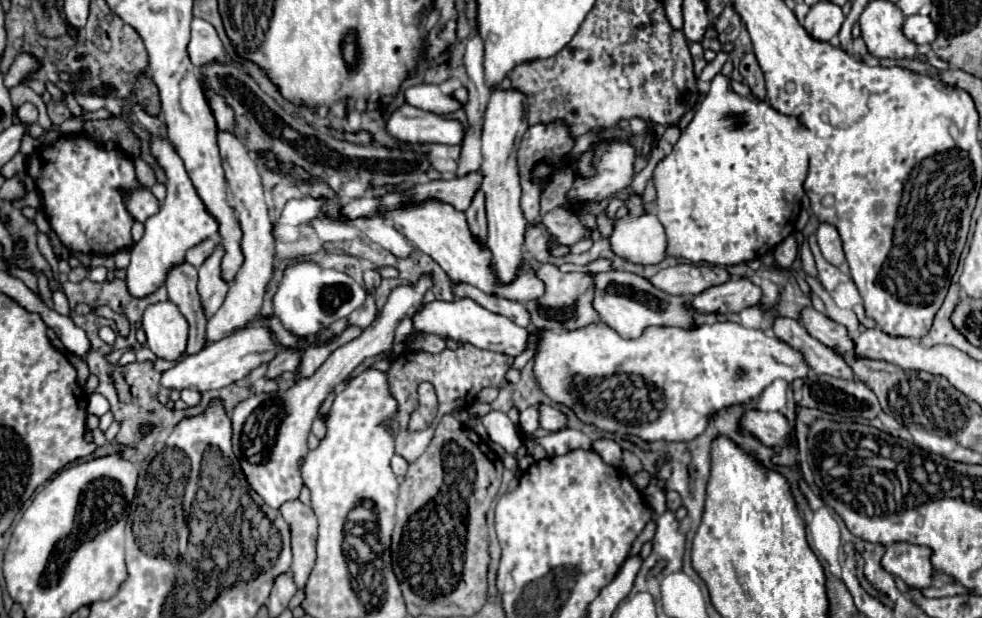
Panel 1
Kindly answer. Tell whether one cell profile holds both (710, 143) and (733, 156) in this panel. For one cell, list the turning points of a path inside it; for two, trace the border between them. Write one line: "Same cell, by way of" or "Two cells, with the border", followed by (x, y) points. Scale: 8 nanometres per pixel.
Same cell, by way of (720, 154)

